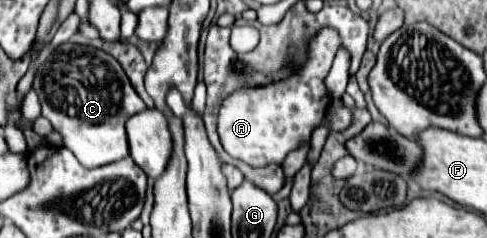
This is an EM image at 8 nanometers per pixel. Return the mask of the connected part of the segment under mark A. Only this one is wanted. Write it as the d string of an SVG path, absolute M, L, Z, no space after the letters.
M324 26L310 40L308 60L296 74L282 82L274 82L274 86L258 86L254 90L236 90L230 94L230 98L222 102L218 114L218 136L222 148L232 158L250 166L268 166L282 164L292 150L308 144L312 132L322 124L330 104L324 78L330 72L338 48L338 30Z

